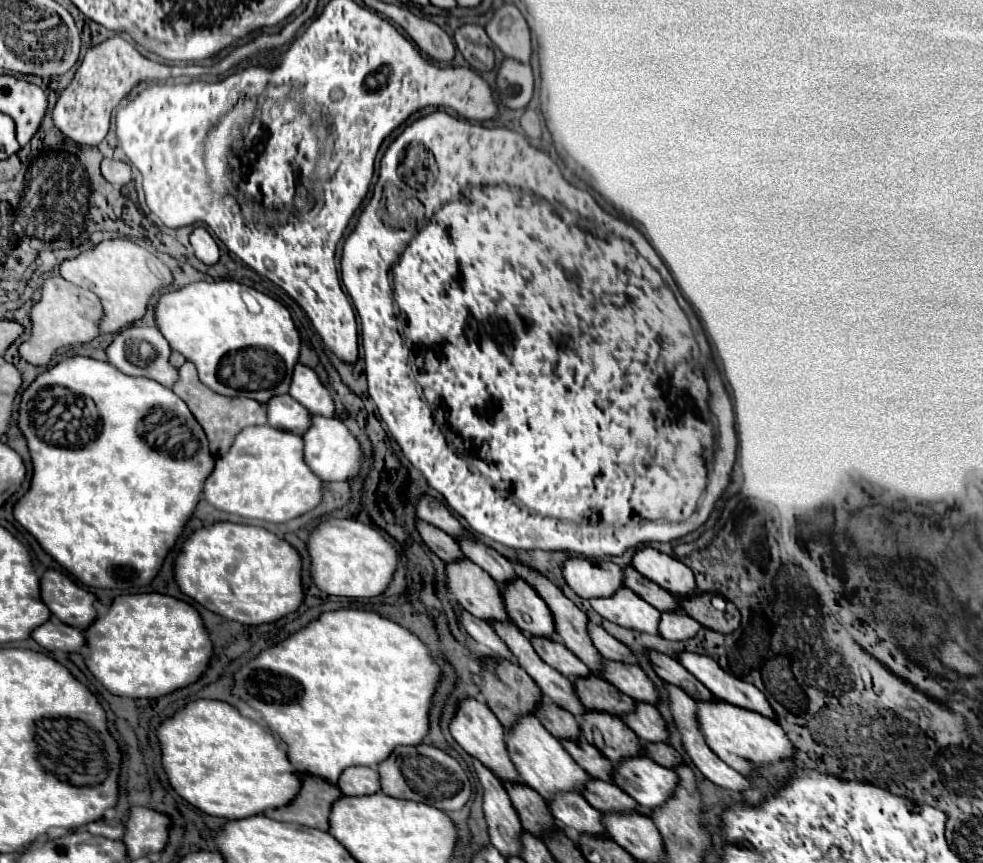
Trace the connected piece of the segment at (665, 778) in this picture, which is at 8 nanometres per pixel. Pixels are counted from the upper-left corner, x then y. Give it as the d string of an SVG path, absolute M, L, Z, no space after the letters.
M626 758L626 762L618 764L614 780L636 802L648 808L664 806L678 786L678 774L650 758Z

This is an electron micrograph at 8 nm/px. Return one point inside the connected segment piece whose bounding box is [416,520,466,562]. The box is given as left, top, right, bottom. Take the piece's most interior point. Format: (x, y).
(445, 546)

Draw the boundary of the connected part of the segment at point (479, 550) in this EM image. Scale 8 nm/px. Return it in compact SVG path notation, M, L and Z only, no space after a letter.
M460 538L458 542L462 542L462 548L466 550L466 556L474 564L484 568L498 584L508 584L508 582L518 578L510 560L504 558L502 554L498 554L496 550L492 550L490 546L482 544L482 542L470 542L470 538Z

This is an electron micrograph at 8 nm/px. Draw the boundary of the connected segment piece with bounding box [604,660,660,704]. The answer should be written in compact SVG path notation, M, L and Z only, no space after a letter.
M606 660L608 670L604 670L604 676L610 684L618 686L624 694L632 696L638 702L646 704L658 704L660 702L660 692L656 684L646 676L646 672L638 666L630 666L624 662L612 662Z

